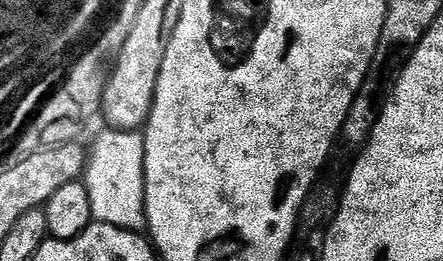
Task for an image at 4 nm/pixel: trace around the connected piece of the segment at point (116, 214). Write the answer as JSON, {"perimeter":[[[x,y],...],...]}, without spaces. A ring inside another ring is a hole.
{"perimeter":[[[103,129],[95,139],[95,144],[89,147],[85,182],[89,189],[89,205],[91,217],[96,223],[108,223],[126,231],[136,233],[144,230],[147,215],[143,211],[143,166],[145,165],[145,141],[139,131],[121,131],[118,129]]]}

